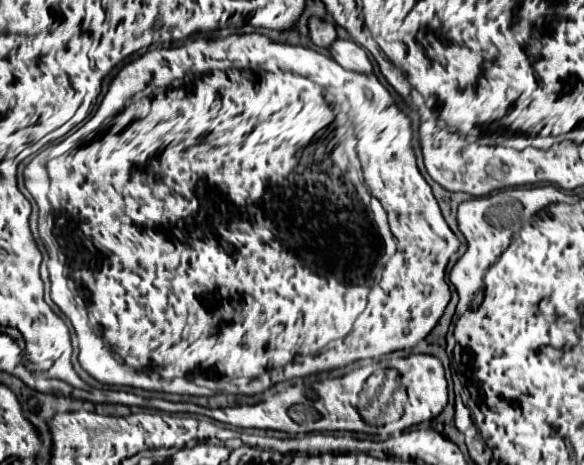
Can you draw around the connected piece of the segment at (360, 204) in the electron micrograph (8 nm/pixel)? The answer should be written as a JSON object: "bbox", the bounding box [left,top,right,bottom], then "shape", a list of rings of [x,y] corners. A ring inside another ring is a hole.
{"bbox":[24,31,461,396],"shape":[[[218,31],[218,35],[217,35],[217,37],[215,37],[215,38],[213,38],[213,39],[206,39],[206,38],[204,38],[204,37],[202,37],[202,36],[201,36],[201,35],[200,35],[200,34],[197,34],[197,35],[196,35],[196,34],[195,34],[195,35],[193,35],[193,36],[191,36],[191,37],[189,37],[189,38],[188,38],[188,39],[186,39],[186,40],[185,40],[185,41],[183,41],[183,43],[182,43],[182,44],[181,44],[181,45],[179,45],[179,46],[175,46],[175,45],[173,45],[173,44],[172,44],[172,45],[171,45],[171,46],[168,46],[168,47],[163,47],[163,45],[161,45],[161,46],[152,46],[152,47],[150,47],[150,48],[149,48],[149,49],[148,49],[148,51],[147,51],[147,52],[146,52],[146,53],[145,53],[145,54],[144,54],[144,55],[142,55],[142,56],[139,56],[139,57],[136,57],[136,58],[134,58],[134,59],[132,59],[132,60],[131,60],[131,61],[130,61],[130,62],[129,62],[129,63],[128,63],[128,64],[126,64],[126,65],[125,65],[125,66],[123,66],[123,67],[122,67],[122,68],[121,68],[121,69],[120,69],[120,71],[119,71],[119,72],[118,72],[118,74],[117,74],[117,75],[116,75],[116,76],[115,76],[115,77],[114,77],[114,78],[113,78],[113,80],[112,80],[112,82],[111,82],[111,83],[110,83],[110,85],[109,85],[109,88],[108,88],[108,91],[107,91],[107,93],[106,93],[106,95],[105,95],[105,96],[104,96],[104,98],[103,98],[103,100],[102,100],[102,102],[101,102],[101,104],[100,104],[100,105],[99,105],[99,106],[98,106],[98,109],[97,109],[97,111],[96,111],[96,113],[95,113],[95,114],[94,114],[94,115],[93,115],[93,116],[92,116],[92,117],[91,117],[91,118],[90,118],[90,120],[89,120],[89,121],[87,121],[87,123],[85,123],[85,124],[84,124],[84,125],[83,125],[83,126],[82,126],[82,127],[80,127],[80,128],[79,128],[79,129],[78,129],[78,130],[77,130],[77,131],[76,131],[76,132],[75,132],[75,133],[73,133],[73,134],[71,134],[71,135],[69,135],[69,136],[67,136],[67,137],[65,137],[65,138],[64,138],[64,139],[63,139],[63,140],[62,140],[62,141],[60,141],[60,142],[57,142],[57,143],[54,143],[54,144],[51,144],[51,145],[50,145],[50,146],[49,146],[49,147],[47,147],[47,148],[46,148],[46,149],[45,149],[45,150],[43,150],[43,151],[41,151],[41,152],[40,152],[40,153],[39,153],[39,154],[37,154],[37,156],[35,156],[35,158],[33,158],[33,160],[31,160],[31,162],[29,162],[29,164],[31,164],[31,166],[29,166],[29,164],[27,164],[27,166],[26,166],[26,168],[25,168],[25,170],[24,170],[24,180],[25,180],[25,188],[27,188],[27,190],[29,190],[29,194],[31,194],[31,196],[33,196],[33,198],[35,198],[35,202],[36,202],[36,204],[37,204],[37,205],[38,205],[38,208],[39,208],[39,220],[43,220],[43,218],[45,218],[45,216],[52,216],[52,215],[53,215],[53,220],[55,220],[55,226],[53,226],[53,234],[55,234],[55,238],[57,238],[57,240],[59,240],[59,246],[61,246],[61,250],[63,250],[63,254],[71,254],[71,278],[73,278],[73,280],[75,280],[75,284],[77,284],[77,290],[79,290],[79,292],[81,292],[81,296],[83,296],[83,298],[85,298],[85,302],[87,302],[87,310],[89,310],[89,312],[91,312],[91,314],[93,314],[93,316],[95,316],[95,318],[97,318],[97,322],[99,322],[99,324],[101,324],[101,326],[103,326],[103,336],[97,336],[97,334],[95,334],[95,332],[93,332],[93,328],[91,328],[91,326],[89,326],[89,320],[85,320],[85,314],[83,314],[83,310],[77,310],[77,314],[73,314],[73,316],[69,316],[69,320],[71,320],[71,324],[73,324],[73,328],[75,328],[75,332],[77,332],[77,342],[79,342],[79,362],[81,362],[81,366],[83,366],[83,368],[85,368],[85,370],[87,370],[87,372],[89,372],[89,374],[91,374],[91,376],[93,376],[93,378],[97,378],[97,380],[99,380],[99,382],[103,382],[103,384],[111,384],[111,386],[129,386],[129,388],[137,388],[137,390],[147,390],[147,392],[167,392],[167,394],[181,394],[181,396],[215,396],[215,394],[221,394],[221,393],[228,393],[228,394],[231,394],[231,393],[230,393],[230,390],[231,390],[231,392],[233,392],[233,394],[239,394],[239,392],[237,392],[237,388],[230,388],[230,382],[229,382],[229,380],[233,380],[233,378],[249,378],[249,380],[257,380],[257,378],[259,378],[259,376],[261,376],[261,374],[265,374],[265,372],[267,372],[267,370],[275,370],[275,368],[283,368],[283,366],[287,366],[287,376],[285,376],[285,378],[281,378],[281,382],[283,382],[283,380],[287,380],[287,382],[289,382],[289,380],[293,380],[293,378],[297,378],[297,376],[301,376],[301,378],[307,378],[307,376],[311,376],[311,374],[321,374],[321,372],[327,372],[327,370],[335,370],[335,368],[345,368],[345,366],[349,366],[349,364],[353,364],[353,362],[357,362],[357,360],[371,360],[371,358],[377,358],[377,356],[381,356],[381,354],[389,354],[389,352],[397,352],[397,350],[411,350],[411,348],[415,348],[415,346],[417,346],[417,344],[419,344],[419,342],[421,342],[421,340],[423,340],[423,338],[425,338],[425,336],[427,336],[427,334],[429,334],[429,332],[431,332],[431,330],[433,330],[433,328],[435,328],[435,324],[437,324],[437,322],[439,322],[439,318],[441,318],[441,316],[443,316],[443,312],[445,312],[445,306],[447,306],[447,304],[449,304],[449,298],[451,298],[451,294],[449,294],[449,286],[447,286],[447,282],[445,282],[445,268],[447,268],[447,264],[449,264],[449,260],[451,260],[451,256],[453,256],[453,254],[455,254],[455,252],[457,252],[457,250],[459,250],[459,248],[461,248],[461,240],[459,240],[459,238],[457,238],[457,236],[455,236],[455,234],[453,234],[453,230],[451,230],[451,228],[449,228],[449,224],[447,224],[447,222],[445,222],[445,218],[443,218],[443,214],[441,214],[441,210],[439,210],[439,204],[437,204],[437,200],[435,200],[435,196],[433,196],[433,192],[431,192],[431,186],[429,186],[429,184],[427,184],[427,182],[425,182],[425,180],[423,180],[423,176],[421,176],[421,172],[419,172],[419,168],[417,168],[417,162],[415,162],[415,150],[413,150],[413,144],[411,144],[411,140],[413,140],[413,132],[411,132],[411,122],[409,122],[409,118],[407,118],[407,116],[405,116],[405,114],[403,114],[403,112],[401,112],[401,110],[399,110],[399,108],[397,108],[397,104],[395,104],[395,102],[393,102],[393,98],[391,98],[391,94],[389,94],[389,91],[388,91],[388,89],[387,89],[387,88],[386,88],[386,87],[385,87],[385,86],[384,86],[384,85],[383,85],[383,84],[382,84],[382,83],[381,83],[381,82],[380,82],[380,81],[379,81],[379,80],[378,80],[378,78],[375,78],[375,76],[373,76],[373,74],[359,74],[359,72],[351,72],[351,70],[345,70],[345,68],[341,68],[341,66],[339,66],[339,64],[337,64],[337,62],[335,62],[335,60],[333,60],[333,58],[329,58],[329,57],[327,57],[327,56],[325,56],[325,55],[323,55],[323,54],[320,54],[320,53],[319,53],[319,52],[315,52],[315,50],[312,50],[312,49],[311,49],[311,48],[308,48],[308,47],[303,47],[303,46],[293,46],[293,45],[289,45],[289,44],[281,44],[281,43],[278,43],[278,42],[273,42],[273,41],[271,41],[271,40],[270,40],[270,39],[269,39],[269,38],[268,38],[268,37],[266,37],[266,36],[264,36],[264,35],[261,35],[261,34],[258,34],[258,33],[251,33],[251,34],[241,34],[241,35],[238,35],[238,34],[230,34],[230,35],[226,35],[226,36],[225,36],[225,35],[222,35],[222,33],[224,33],[224,31]],[[197,57],[200,57],[200,58],[201,58],[201,57],[211,57],[211,58],[213,58],[213,59],[216,59],[216,60],[237,60],[237,61],[241,61],[241,62],[237,62],[237,64],[239,64],[239,66],[235,66],[235,68],[247,68],[247,66],[263,66],[263,68],[265,68],[265,70],[263,70],[263,68],[247,68],[247,70],[235,70],[235,68],[225,68],[225,70],[221,70],[221,68],[213,68],[213,70],[211,70],[211,72],[203,72],[203,74],[193,74],[193,72],[195,72],[195,70],[196,70],[196,67],[195,67],[195,66],[196,66],[196,64],[197,64],[197,62],[198,62],[198,61],[197,61]],[[161,67],[163,67],[163,69],[166,69],[166,68],[168,68],[168,67],[179,67],[179,69],[181,69],[181,70],[184,70],[184,71],[186,71],[186,72],[187,72],[187,74],[185,74],[185,76],[187,76],[187,78],[181,78],[181,80],[173,80],[173,82],[171,82],[171,84],[169,84],[169,86],[167,86],[167,88],[165,88],[165,90],[163,90],[163,88],[156,88],[156,89],[154,89],[154,91],[153,91],[153,92],[152,92],[152,93],[151,93],[151,94],[150,94],[150,95],[149,95],[149,96],[148,96],[148,97],[146,97],[146,98],[143,98],[143,99],[140,99],[140,100],[135,100],[135,102],[131,102],[131,104],[129,104],[129,106],[127,106],[127,110],[123,110],[123,109],[124,109],[124,108],[125,108],[125,107],[126,107],[126,105],[127,105],[127,104],[128,104],[128,103],[129,103],[129,102],[130,102],[130,101],[131,101],[131,100],[132,100],[132,99],[133,99],[133,97],[134,97],[134,95],[136,95],[136,94],[137,94],[137,93],[138,93],[138,92],[140,92],[140,91],[143,91],[143,90],[144,90],[144,88],[145,88],[145,87],[146,87],[146,86],[148,86],[148,85],[149,85],[149,83],[150,83],[150,81],[151,81],[151,80],[152,80],[152,78],[153,78],[153,72],[152,72],[152,70],[157,70],[157,69],[159,69],[159,68],[161,68]],[[349,105],[350,105],[350,108],[353,108],[353,109],[351,109],[351,110],[349,110],[349,114],[347,114],[347,116],[349,116],[349,120],[351,120],[351,124],[353,124],[353,128],[355,128],[355,136],[357,136],[357,140],[359,140],[359,144],[357,144],[357,154],[359,154],[359,160],[361,160],[361,168],[363,168],[363,172],[361,172],[361,170],[357,170],[357,168],[355,168],[355,166],[353,166],[353,164],[351,164],[351,160],[349,160],[349,156],[347,156],[347,154],[345,154],[345,152],[343,152],[343,150],[341,150],[341,144],[343,144],[343,142],[345,142],[345,134],[343,134],[343,130],[345,130],[345,126],[341,126],[341,122],[339,122],[339,116],[337,116],[337,114],[343,114],[343,110],[341,110],[341,108],[339,108],[339,106],[347,106],[347,108],[349,108]],[[295,160],[307,160],[307,162],[311,162],[311,164],[313,164],[313,166],[307,166],[307,168],[303,168],[303,166],[299,166],[299,170],[295,170]],[[303,170],[307,170],[307,174],[305,174],[305,176],[319,176],[319,174],[321,174],[321,190],[319,190],[319,182],[311,182],[311,178],[303,178]],[[365,182],[367,182],[367,184],[369,184],[369,186],[371,186],[371,192],[373,192],[373,196],[375,196],[375,198],[377,198],[377,200],[379,200],[379,202],[381,202],[381,204],[383,204],[383,208],[385,208],[385,210],[387,210],[387,214],[389,214],[389,226],[391,226],[391,232],[393,232],[393,236],[395,236],[395,238],[397,238],[397,254],[395,254],[395,256],[393,256],[393,258],[391,258],[391,260],[389,260],[389,264],[387,264],[387,266],[385,266],[385,272],[383,272],[383,278],[381,278],[381,282],[379,282],[379,286],[381,286],[381,288],[383,288],[383,290],[382,290],[382,289],[381,289],[381,288],[380,288],[380,287],[379,287],[379,286],[378,286],[378,285],[377,285],[377,284],[375,284],[375,276],[373,276],[373,268],[375,268],[375,264],[377,264],[377,258],[379,258],[379,256],[383,256],[383,254],[385,254],[385,242],[383,242],[383,236],[381,236],[381,234],[379,234],[379,240],[377,240],[377,224],[375,224],[375,220],[373,220],[373,212],[371,212],[371,210],[367,210],[367,208],[365,208],[365,206],[369,206],[369,200],[371,200],[371,192],[369,192],[369,186],[367,186],[367,184],[365,184]],[[363,242],[367,242],[367,250],[371,250],[371,254],[359,254],[359,250],[363,250]]]}

